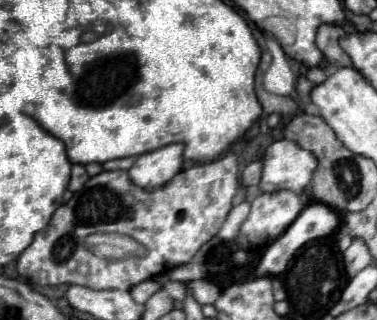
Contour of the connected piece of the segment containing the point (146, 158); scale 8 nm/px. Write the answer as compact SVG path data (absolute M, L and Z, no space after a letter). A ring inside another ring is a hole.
M168 144L158 150L140 154L134 166L128 170L132 184L140 188L158 188L166 184L174 174L180 172L182 160L182 144Z

